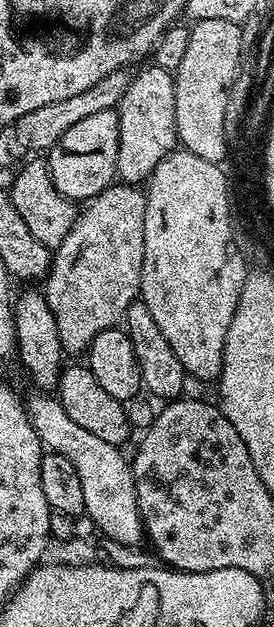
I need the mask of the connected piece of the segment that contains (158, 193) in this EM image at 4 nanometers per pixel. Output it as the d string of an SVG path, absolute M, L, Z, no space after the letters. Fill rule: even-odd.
M175 150L156 166L156 170L148 181L146 194L146 217L144 218L144 262L142 263L142 291L141 300L148 306L148 314L156 318L156 326L160 326L160 334L168 338L168 346L180 358L180 366L184 366L187 377L198 380L217 381L222 374L222 363L224 362L224 346L228 338L228 326L232 326L232 318L236 314L236 306L240 302L240 290L246 281L246 263L241 252L238 252L234 239L230 236L226 220L226 199L223 196L223 175L217 169L217 165L208 162L204 158L196 158L196 154L185 150Z

